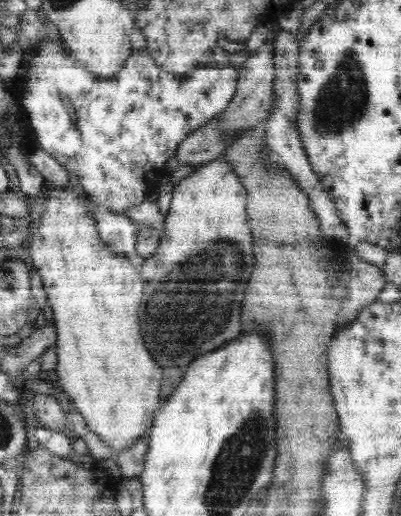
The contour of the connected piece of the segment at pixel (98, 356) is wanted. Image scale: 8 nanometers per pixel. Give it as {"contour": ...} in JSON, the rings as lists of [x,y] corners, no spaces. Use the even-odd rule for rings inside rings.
{"contour":[[[76,182],[68,184],[68,188],[43,185],[45,209],[36,223],[38,232],[33,234],[29,249],[34,270],[41,276],[54,312],[58,357],[56,374],[60,387],[70,397],[77,412],[85,418],[88,428],[98,432],[102,442],[110,448],[122,453],[151,429],[163,388],[163,369],[158,367],[141,335],[138,311],[144,285],[138,262],[108,250],[101,241],[96,221],[87,209],[87,202],[92,198],[78,188],[80,186]]]}

